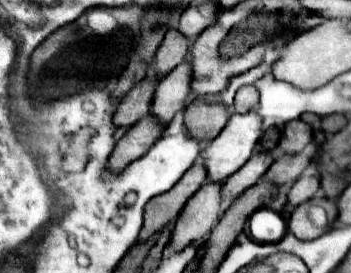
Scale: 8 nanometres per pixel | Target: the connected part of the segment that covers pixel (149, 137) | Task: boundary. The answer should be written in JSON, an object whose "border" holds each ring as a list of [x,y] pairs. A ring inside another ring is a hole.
{"border":[[[148,115],[146,119],[142,119],[134,127],[130,127],[122,135],[122,139],[116,143],[106,169],[110,173],[120,173],[126,165],[140,159],[156,143],[156,139],[162,135],[162,131],[164,131],[164,127],[156,119],[152,119],[152,115]]]}

